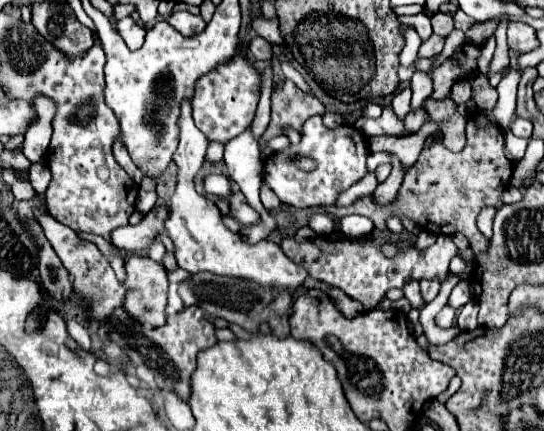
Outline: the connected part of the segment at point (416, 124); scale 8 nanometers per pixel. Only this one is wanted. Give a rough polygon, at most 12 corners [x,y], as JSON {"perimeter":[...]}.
{"perimeter":[[423,108],[405,116],[405,134],[415,134],[425,124]]}

